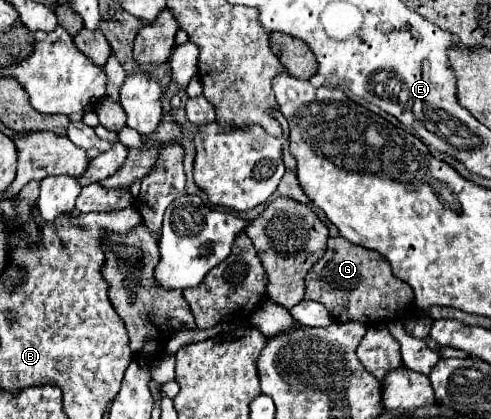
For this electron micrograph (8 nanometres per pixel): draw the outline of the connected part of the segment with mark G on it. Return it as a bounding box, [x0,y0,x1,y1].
[304,236,420,326]

